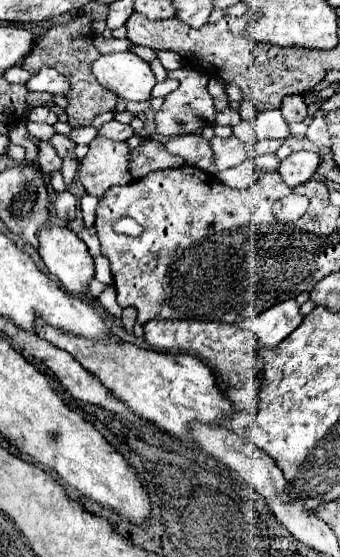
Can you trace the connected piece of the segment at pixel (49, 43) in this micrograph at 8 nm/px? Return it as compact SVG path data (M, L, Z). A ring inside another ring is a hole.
M79 16L79 18L73 18L71 22L67 24L59 24L59 26L53 26L51 30L47 30L35 44L35 48L25 56L23 60L23 68L29 70L31 74L39 72L43 66L51 66L55 68L59 74L63 74L67 78L67 82L71 84L69 92L65 94L69 106L67 106L67 116L69 116L69 124L71 126L87 126L91 124L91 120L97 116L97 114L103 114L103 112L109 112L109 110L115 110L115 104L117 104L117 94L109 92L107 88L103 88L93 72L91 72L91 64L93 60L99 56L99 50L95 48L93 44L93 38L91 38L91 20L85 18L85 16Z

